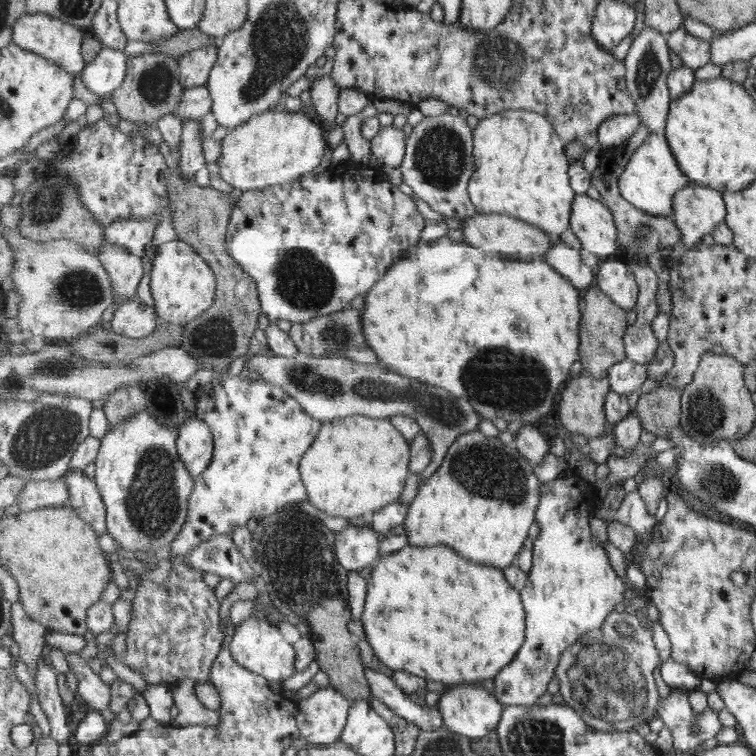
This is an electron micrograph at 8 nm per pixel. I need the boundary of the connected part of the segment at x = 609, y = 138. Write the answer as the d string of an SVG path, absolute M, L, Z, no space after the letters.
M638 114L611 115L600 128L600 144L603 149L613 148L629 142L639 125Z

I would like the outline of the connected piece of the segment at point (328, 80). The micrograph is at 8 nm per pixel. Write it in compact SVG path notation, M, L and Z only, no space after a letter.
M331 73L323 75L311 86L311 98L314 110L324 126L335 125L339 114L339 95L341 88L335 84Z

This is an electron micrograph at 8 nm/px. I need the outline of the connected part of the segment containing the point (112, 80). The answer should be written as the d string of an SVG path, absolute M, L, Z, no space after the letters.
M103 47L96 60L87 62L81 72L85 86L99 96L111 96L125 82L129 58L123 51Z

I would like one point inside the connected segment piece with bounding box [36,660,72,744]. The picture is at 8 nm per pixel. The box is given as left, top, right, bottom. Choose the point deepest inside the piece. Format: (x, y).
(47, 687)

